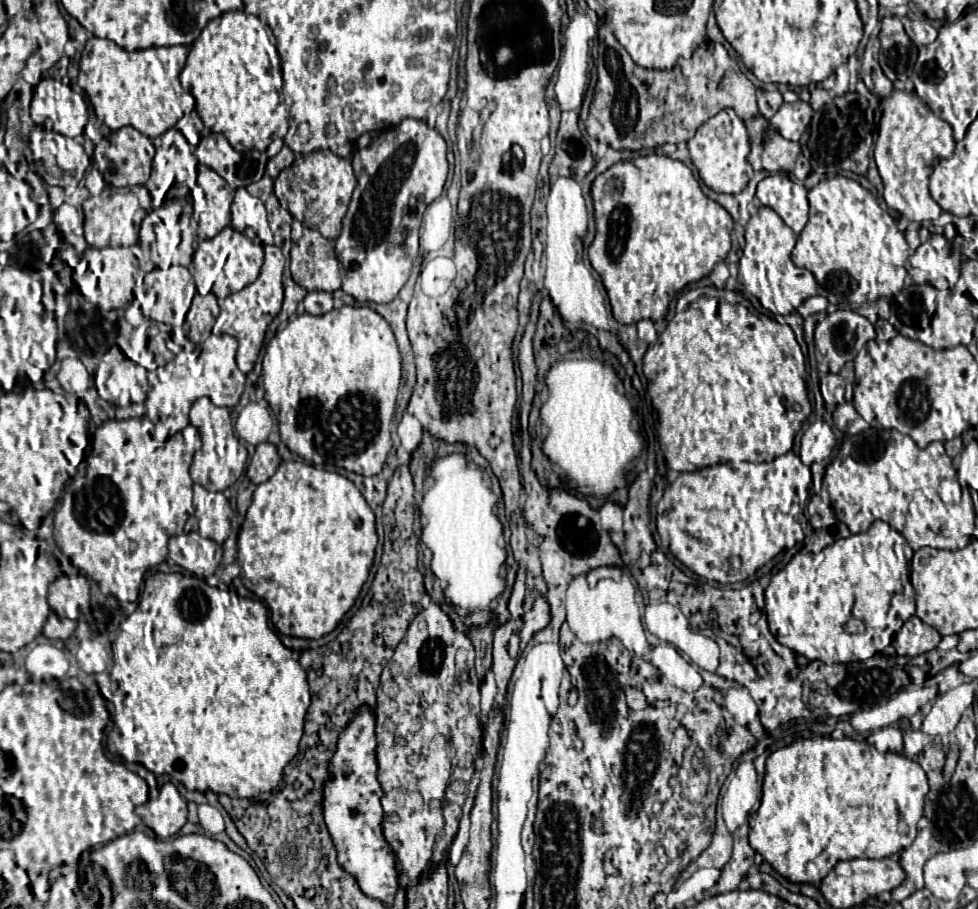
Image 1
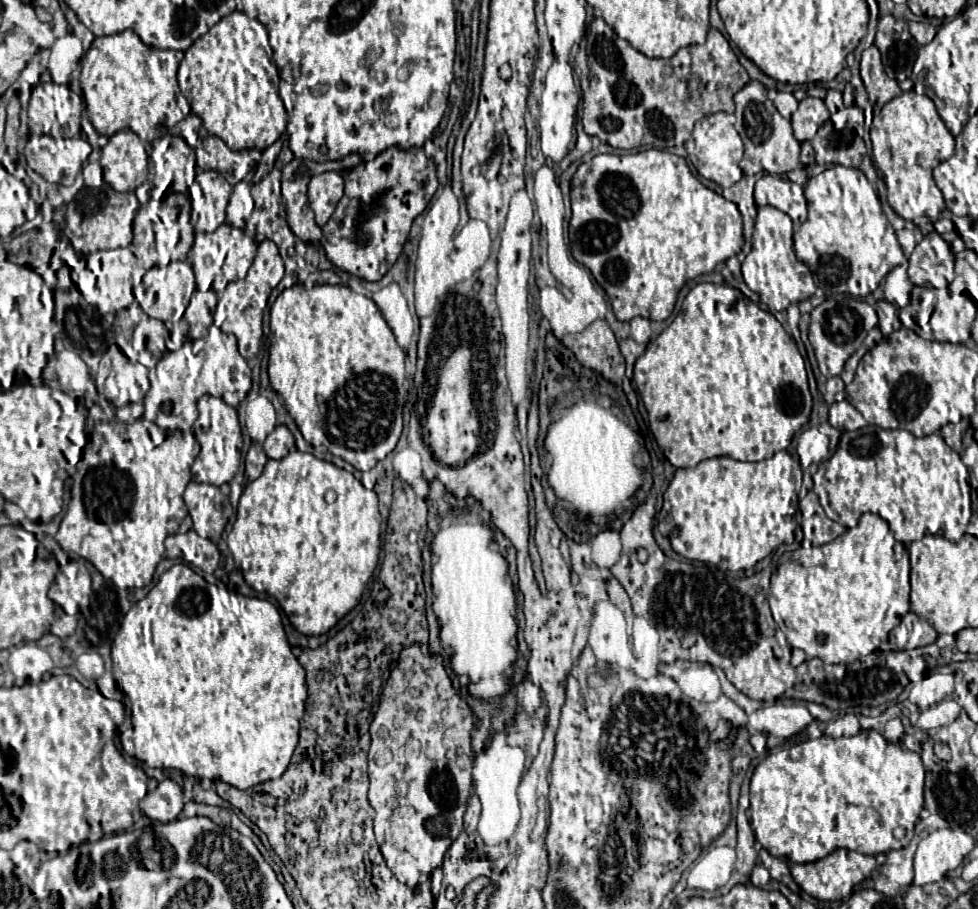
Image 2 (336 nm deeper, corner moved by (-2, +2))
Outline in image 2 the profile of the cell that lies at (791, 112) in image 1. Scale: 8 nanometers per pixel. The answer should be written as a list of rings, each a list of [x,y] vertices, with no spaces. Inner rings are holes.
[[[806,97],[804,101],[800,101],[798,111],[792,117],[792,129],[794,129],[794,137],[798,141],[808,141],[816,135],[818,127],[830,117],[826,105],[822,99],[814,99],[814,97]]]

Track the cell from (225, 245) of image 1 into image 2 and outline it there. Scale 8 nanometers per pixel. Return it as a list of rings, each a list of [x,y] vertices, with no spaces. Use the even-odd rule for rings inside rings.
[[[226,223],[220,225],[214,233],[198,233],[188,253],[188,261],[196,275],[196,289],[208,291],[212,287],[215,292],[220,293],[224,291],[228,283],[244,279],[254,261],[257,249],[258,244],[253,238],[246,236],[241,229]]]

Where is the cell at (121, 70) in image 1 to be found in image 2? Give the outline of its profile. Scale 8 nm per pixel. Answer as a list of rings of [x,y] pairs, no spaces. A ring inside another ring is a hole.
[[[130,29],[118,35],[96,37],[82,59],[80,75],[86,115],[94,129],[106,137],[130,129],[140,139],[154,141],[182,121],[184,115],[176,103],[176,71],[182,57],[182,51],[162,51],[144,45]]]

